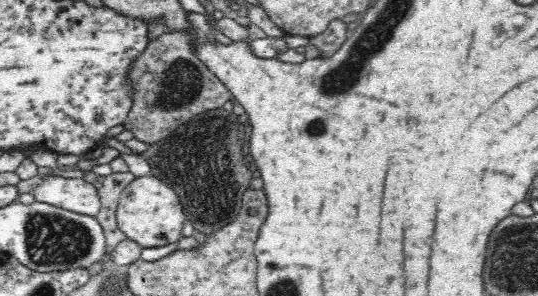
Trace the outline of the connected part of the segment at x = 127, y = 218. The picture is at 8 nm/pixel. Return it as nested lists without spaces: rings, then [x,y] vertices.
[[[156,176],[137,177],[122,191],[115,211],[117,226],[124,235],[140,247],[164,247],[177,243],[186,220],[181,200],[166,182]]]

